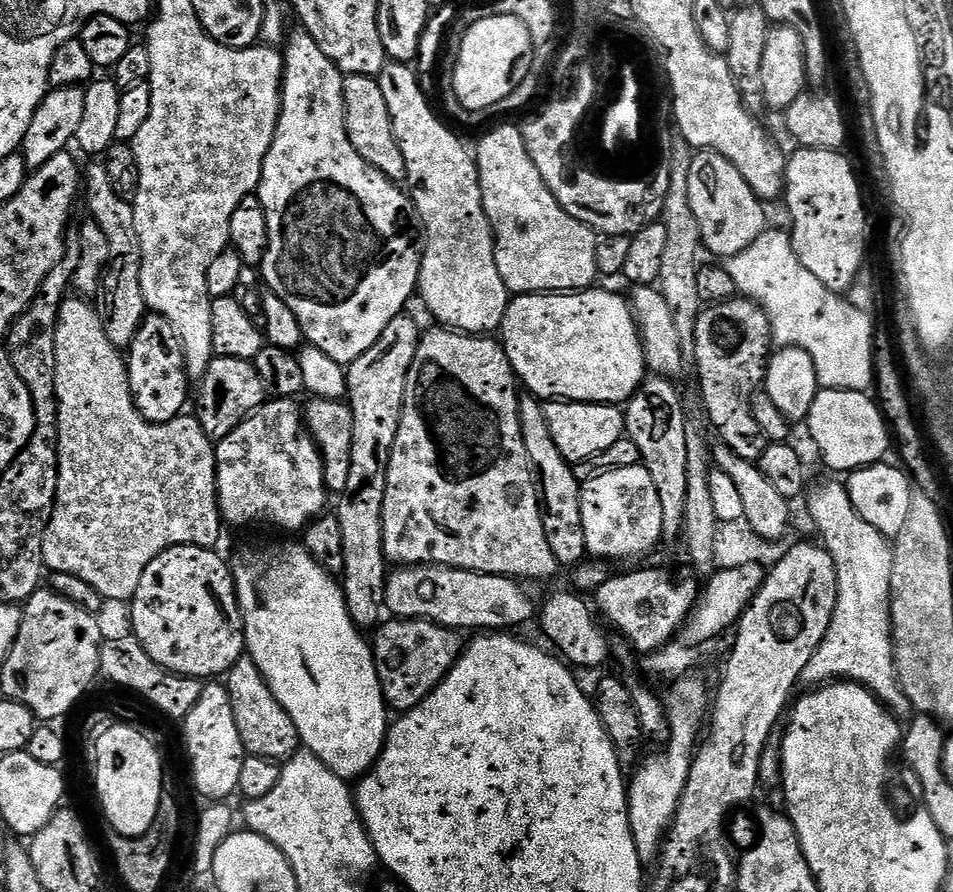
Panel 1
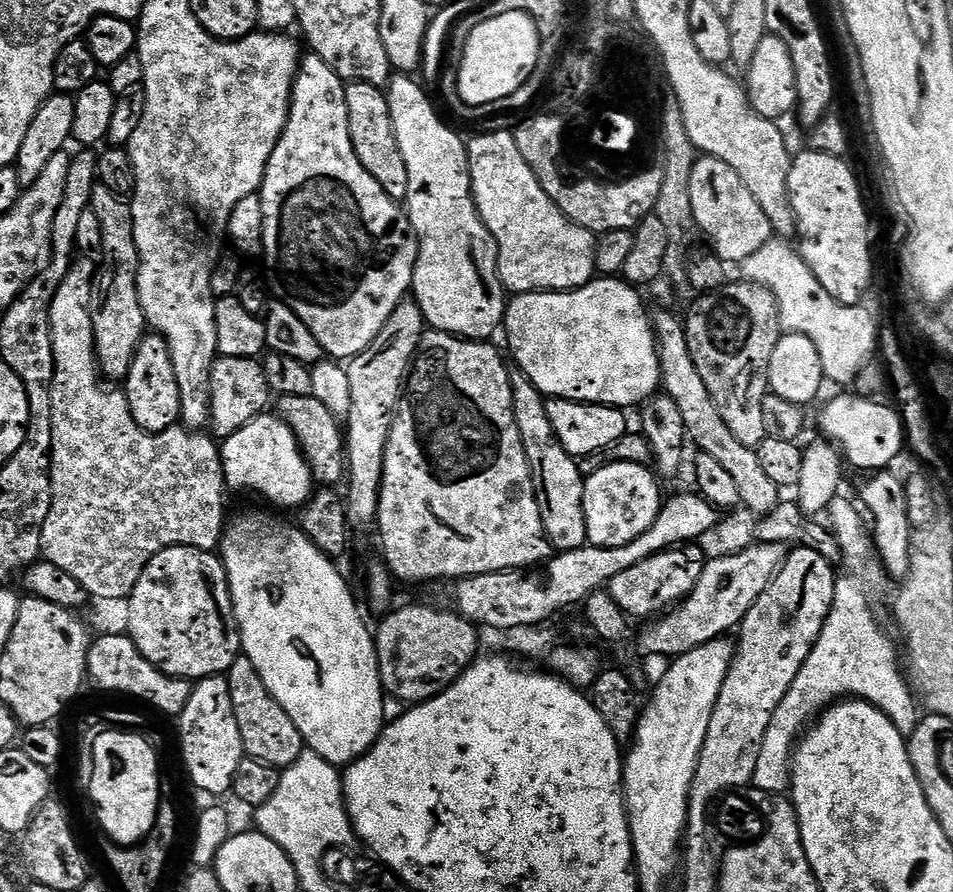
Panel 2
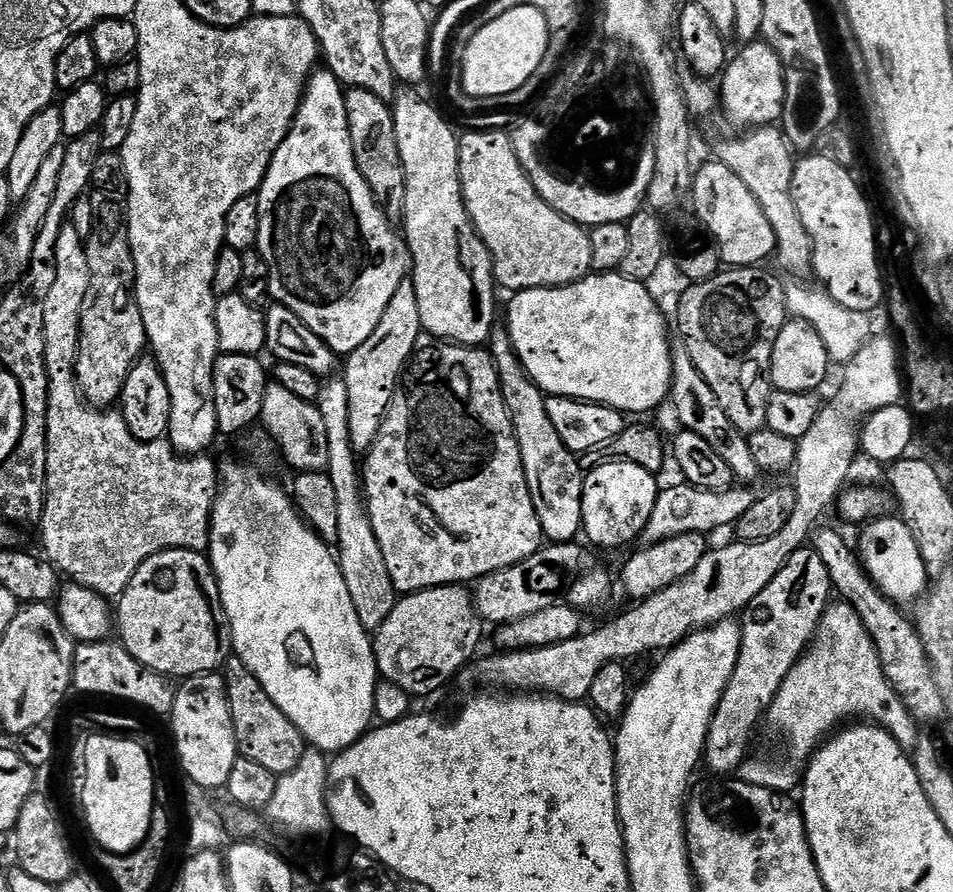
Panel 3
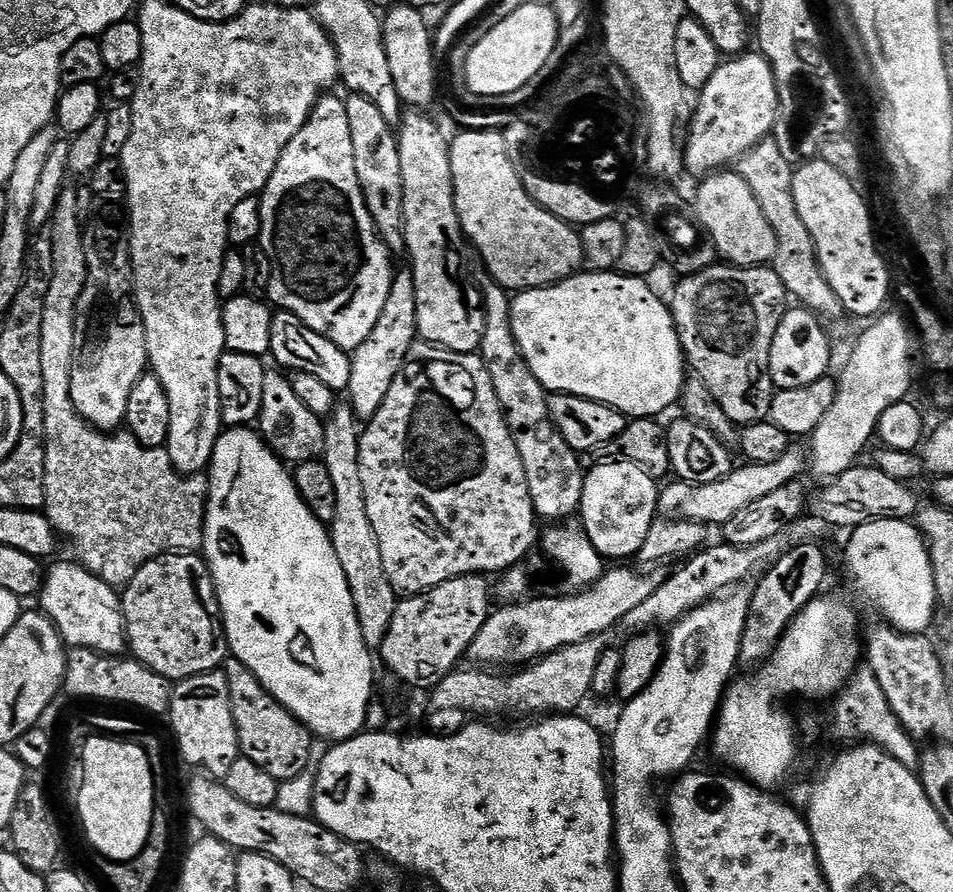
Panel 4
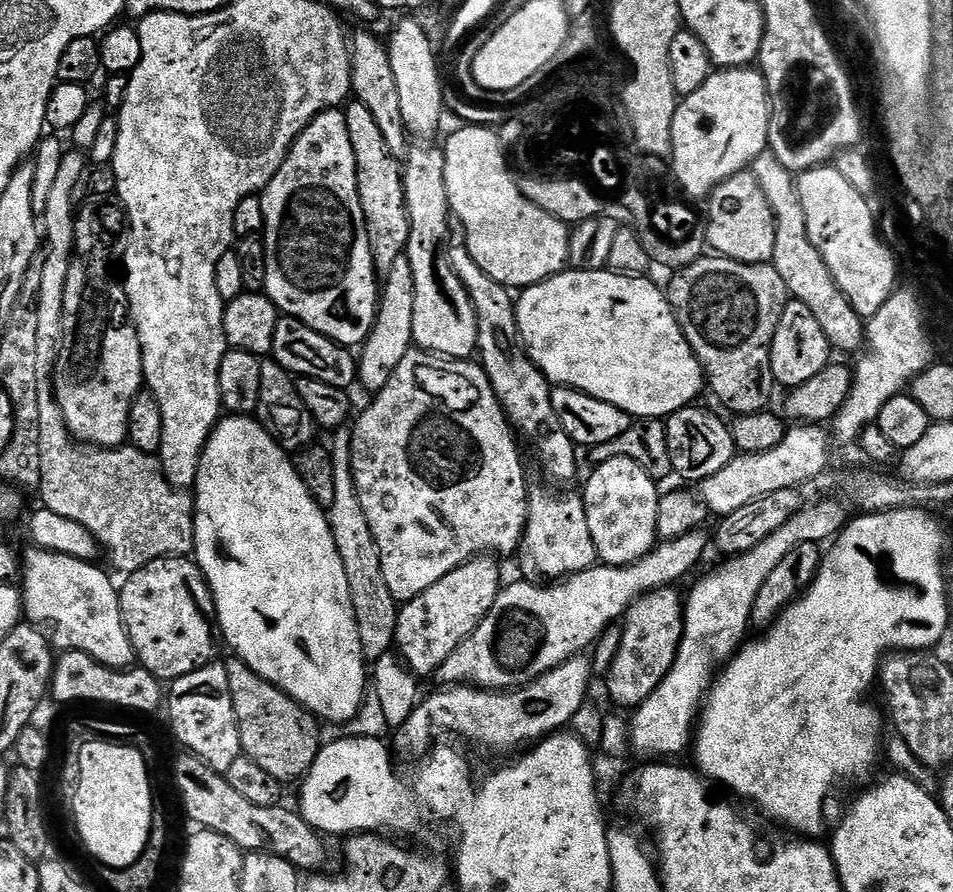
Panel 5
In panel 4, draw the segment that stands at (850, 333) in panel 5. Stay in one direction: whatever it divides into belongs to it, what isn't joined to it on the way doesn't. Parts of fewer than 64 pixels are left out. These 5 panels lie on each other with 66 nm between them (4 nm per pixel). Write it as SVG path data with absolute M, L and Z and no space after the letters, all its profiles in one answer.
M774 138L756 144L738 161L740 177L754 190L754 198L758 198L758 206L762 206L762 214L766 214L766 222L774 226L774 234L778 238L778 250L774 254L771 267L776 269L778 278L782 278L785 290L797 305L809 312L815 312L825 321L836 320L845 315L838 294L826 282L816 257L814 238L810 238L810 230L806 230L806 222L802 222L802 214L798 214L798 206L794 202L792 189L792 173L794 166L782 154L781 147Z

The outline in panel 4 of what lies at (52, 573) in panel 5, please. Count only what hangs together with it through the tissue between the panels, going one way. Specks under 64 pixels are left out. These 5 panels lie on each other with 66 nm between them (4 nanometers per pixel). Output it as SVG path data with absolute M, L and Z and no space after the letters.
M79 563L56 564L47 569L38 593L39 611L51 620L69 649L85 648L103 656L119 656L125 651L128 633L124 630L122 596L113 585L102 582Z

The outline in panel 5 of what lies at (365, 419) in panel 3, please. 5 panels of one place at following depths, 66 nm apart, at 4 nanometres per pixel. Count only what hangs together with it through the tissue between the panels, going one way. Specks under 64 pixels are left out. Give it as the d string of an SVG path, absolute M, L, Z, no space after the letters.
M407 255L399 256L390 266L382 280L380 303L376 310L376 321L358 352L358 384L368 394L375 394L390 382L390 374L398 370L398 362L413 351L414 334L414 270L410 270Z

